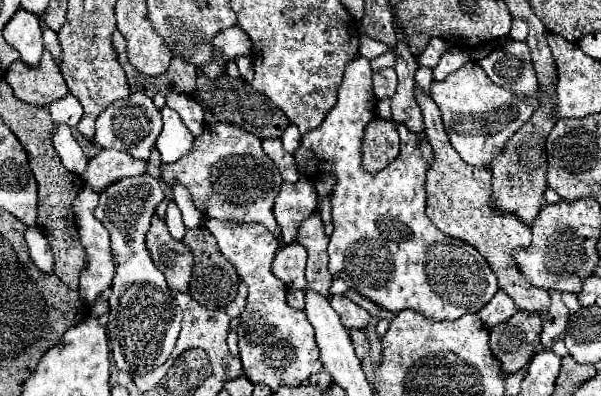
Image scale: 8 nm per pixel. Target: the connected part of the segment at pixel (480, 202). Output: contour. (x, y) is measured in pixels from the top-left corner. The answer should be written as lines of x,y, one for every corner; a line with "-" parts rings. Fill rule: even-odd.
418,88
416,102
424,114
426,136
434,150
432,168
426,172
426,194
428,194
426,216
442,234
472,244
488,260
490,268
498,276
498,286
508,296
512,296
518,308
526,312
544,312
550,304
550,294
546,290
530,286
512,262
512,252
516,248
526,248
526,244
530,244
532,240
530,228
522,224
516,216
510,216
508,212
498,212
498,208
494,208
490,184
492,172
488,168
474,168
458,156
458,152
452,148
448,140
448,134
444,132
440,108
436,106
436,102

